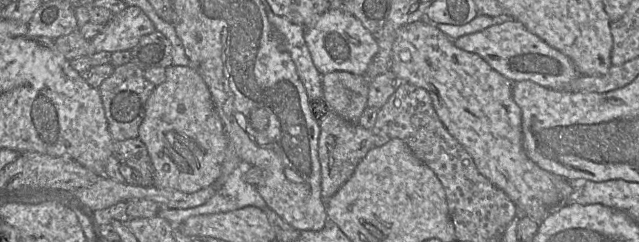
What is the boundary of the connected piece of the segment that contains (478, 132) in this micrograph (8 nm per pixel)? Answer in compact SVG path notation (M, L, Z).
M422 19L398 30L392 47L391 71L404 82L421 87L430 94L433 107L447 130L471 155L478 171L516 204L519 214L541 222L557 209L575 202L575 191L581 181L571 181L548 172L525 153L522 144L522 113L513 99L513 82L495 71L477 54L457 48L436 24Z

